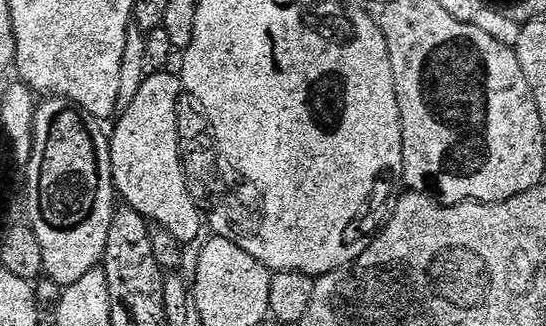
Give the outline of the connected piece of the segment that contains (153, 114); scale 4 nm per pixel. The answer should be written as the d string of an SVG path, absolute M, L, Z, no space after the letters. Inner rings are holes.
M158 70L147 75L132 106L121 109L117 117L118 125L114 132L112 128L109 138L117 195L121 199L123 196L126 199L123 201L146 217L151 225L163 227L181 245L189 246L198 235L203 235L204 213L195 193L194 196L190 193L191 185L188 183L188 172L180 149L178 99L183 94L181 79L175 73L173 76L170 70Z

